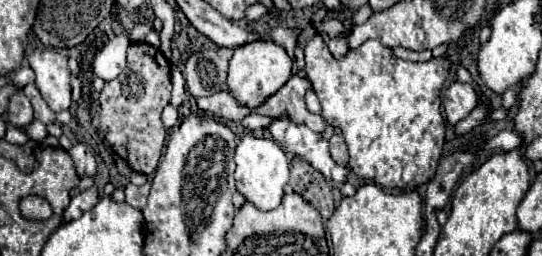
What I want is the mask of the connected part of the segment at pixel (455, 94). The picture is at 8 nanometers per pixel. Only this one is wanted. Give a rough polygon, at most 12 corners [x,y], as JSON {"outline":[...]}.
{"outline":[[454,81],[444,93],[450,125],[464,119],[478,95],[470,83]]}

